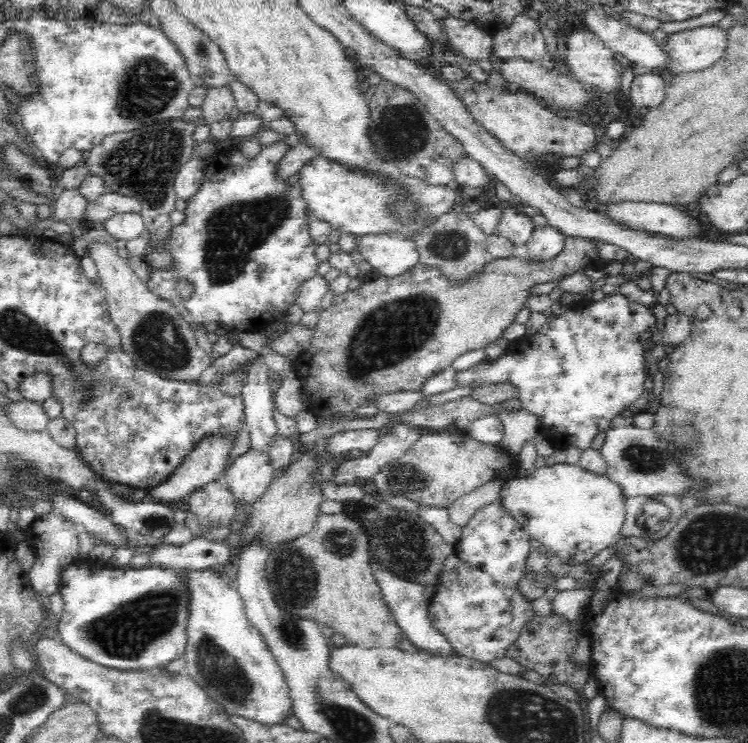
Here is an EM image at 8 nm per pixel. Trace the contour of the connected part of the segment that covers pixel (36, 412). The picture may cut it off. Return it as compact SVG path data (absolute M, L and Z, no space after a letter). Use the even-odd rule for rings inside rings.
M24 399L4 403L3 413L16 428L26 432L42 432L50 420L41 404Z

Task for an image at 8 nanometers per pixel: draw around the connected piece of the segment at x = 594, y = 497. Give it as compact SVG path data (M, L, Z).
M554 464L522 470L518 476L509 479L499 490L499 505L507 516L513 518L544 550L556 554L562 563L588 563L596 554L614 545L625 519L625 496L620 487L606 476L588 472L579 464Z

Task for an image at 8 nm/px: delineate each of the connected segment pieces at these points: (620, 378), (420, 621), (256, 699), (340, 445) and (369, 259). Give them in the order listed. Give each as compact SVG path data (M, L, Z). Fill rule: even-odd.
M618 290L597 302L589 300L566 307L559 316L546 321L538 332L510 342L502 356L491 361L484 359L470 369L458 372L458 381L462 387L468 384L513 384L518 389L521 406L540 417L539 434L554 446L576 446L586 450L595 436L610 429L612 420L640 398L652 348L656 344L662 344L668 351L678 347L692 335L692 324L692 317L682 311L668 314L658 324L652 307L628 300ZM638 334L648 334L648 340L638 342Z
M371 558L370 567L373 568L374 577L376 577L378 585L380 585L382 596L391 610L398 628L402 631L403 645L411 650L422 650L428 654L441 656L442 658L452 656L454 650L450 641L437 628L434 628L430 620L429 605L423 595L426 586L396 578L393 574L386 571L385 568L381 568L381 566L378 568Z
M178 569L178 575L188 603L184 671L206 690L211 700L219 702L230 717L242 716L264 725L284 723L293 712L283 672L260 631L247 619L243 600L235 585L214 569Z
M374 428L342 431L330 436L328 444L330 451L338 457L348 456L348 452L352 450L368 454L380 442L383 434L383 430Z
M396 234L365 235L356 238L356 247L366 261L366 269L378 271L382 276L393 278L409 272L421 260L417 245L409 239L399 240Z

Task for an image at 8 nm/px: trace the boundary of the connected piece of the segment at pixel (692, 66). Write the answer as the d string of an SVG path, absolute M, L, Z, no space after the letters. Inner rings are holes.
M699 26L691 30L672 33L667 36L666 43L662 48L670 55L670 64L666 66L670 74L681 72L694 72L704 70L712 66L726 50L728 44L727 31L716 26Z

